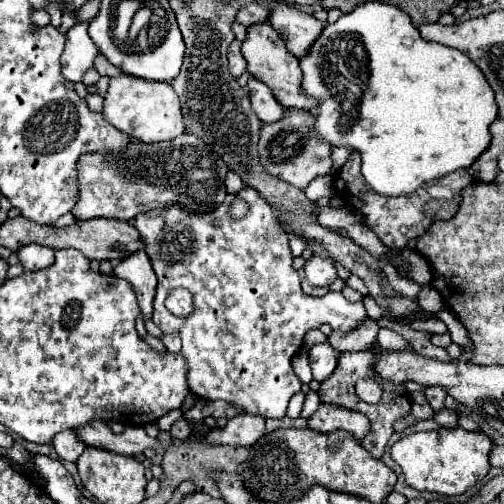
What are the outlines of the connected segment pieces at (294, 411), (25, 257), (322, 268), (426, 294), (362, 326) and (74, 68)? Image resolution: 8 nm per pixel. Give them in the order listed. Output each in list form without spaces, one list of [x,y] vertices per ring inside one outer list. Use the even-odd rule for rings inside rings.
[[[298,392],[293,395],[286,412],[286,416],[290,418],[298,418],[302,411],[303,403],[304,403],[305,395],[302,392]]]
[[[29,244],[29,246],[23,246],[17,256],[19,256],[19,262],[23,264],[25,270],[41,270],[45,266],[51,266],[53,264],[53,250],[47,248],[47,246],[39,246],[39,244]]]
[[[313,256],[305,262],[305,274],[313,286],[329,286],[337,278],[333,264],[321,256]]]
[[[425,284],[419,292],[419,306],[429,314],[437,314],[439,310],[443,310],[443,298],[437,290],[433,290],[431,284]]]
[[[367,316],[363,322],[359,322],[349,332],[333,330],[329,334],[329,344],[337,352],[361,352],[361,350],[369,350],[377,342],[377,330],[379,330],[379,320],[373,320],[373,318]]]
[[[77,20],[65,34],[67,42],[65,42],[65,52],[61,56],[61,66],[63,66],[65,80],[69,82],[81,82],[83,74],[93,68],[93,60],[99,52],[87,28],[89,22]]]

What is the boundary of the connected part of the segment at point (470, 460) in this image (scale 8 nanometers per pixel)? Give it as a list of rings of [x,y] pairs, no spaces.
[[[439,428],[433,432],[415,432],[397,440],[391,448],[391,458],[401,466],[405,482],[415,490],[429,490],[441,496],[463,494],[467,488],[481,482],[489,472],[491,440],[483,432],[463,428]]]

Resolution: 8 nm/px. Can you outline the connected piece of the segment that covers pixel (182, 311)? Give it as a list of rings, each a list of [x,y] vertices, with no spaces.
[[[176,288],[166,299],[166,308],[175,316],[185,317],[191,312],[191,294],[187,289]]]

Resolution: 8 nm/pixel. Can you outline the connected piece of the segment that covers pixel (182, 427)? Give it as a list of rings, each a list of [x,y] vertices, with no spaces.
[[[179,418],[179,420],[171,426],[169,432],[171,432],[173,438],[187,438],[187,436],[191,434],[191,428],[189,428],[189,424],[187,424],[185,418]]]

